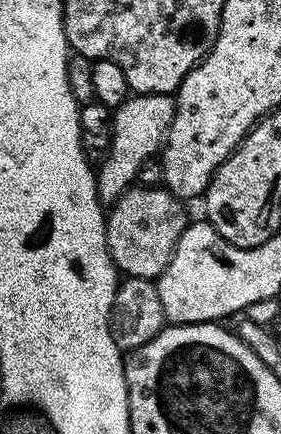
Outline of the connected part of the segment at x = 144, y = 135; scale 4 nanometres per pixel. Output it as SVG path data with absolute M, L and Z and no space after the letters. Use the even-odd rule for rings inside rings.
M132 94L122 106L114 109L112 141L95 169L96 193L101 205L111 206L125 190L137 183L142 165L163 149L175 113L175 99L168 94Z

